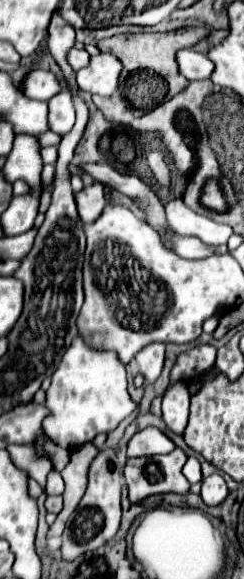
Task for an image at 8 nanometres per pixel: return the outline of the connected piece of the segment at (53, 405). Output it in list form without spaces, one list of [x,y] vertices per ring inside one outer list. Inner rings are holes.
[[[77,336],[53,374],[45,408],[49,410],[49,416],[45,416],[45,422],[41,424],[45,436],[57,446],[73,452],[77,446],[91,442],[97,434],[115,430],[117,424],[137,408],[137,404],[127,392],[125,366],[121,366],[117,354],[89,350],[85,348],[83,338]]]

